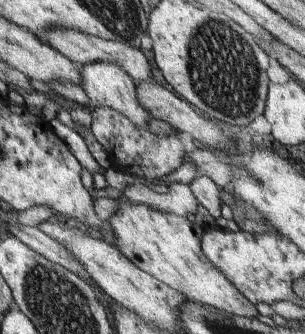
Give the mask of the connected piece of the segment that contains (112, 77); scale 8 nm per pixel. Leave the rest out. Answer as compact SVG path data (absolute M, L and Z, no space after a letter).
M99 61L80 66L80 75L82 76L80 84L85 94L89 97L89 107L111 107L117 112L123 113L132 123L138 127L146 128L150 114L146 111L137 100L136 82L132 76L118 64Z

